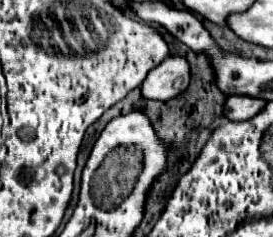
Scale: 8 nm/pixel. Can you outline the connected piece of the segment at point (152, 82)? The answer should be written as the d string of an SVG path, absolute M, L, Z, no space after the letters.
M167 57L141 85L143 99L169 101L189 85L189 67L183 57Z

